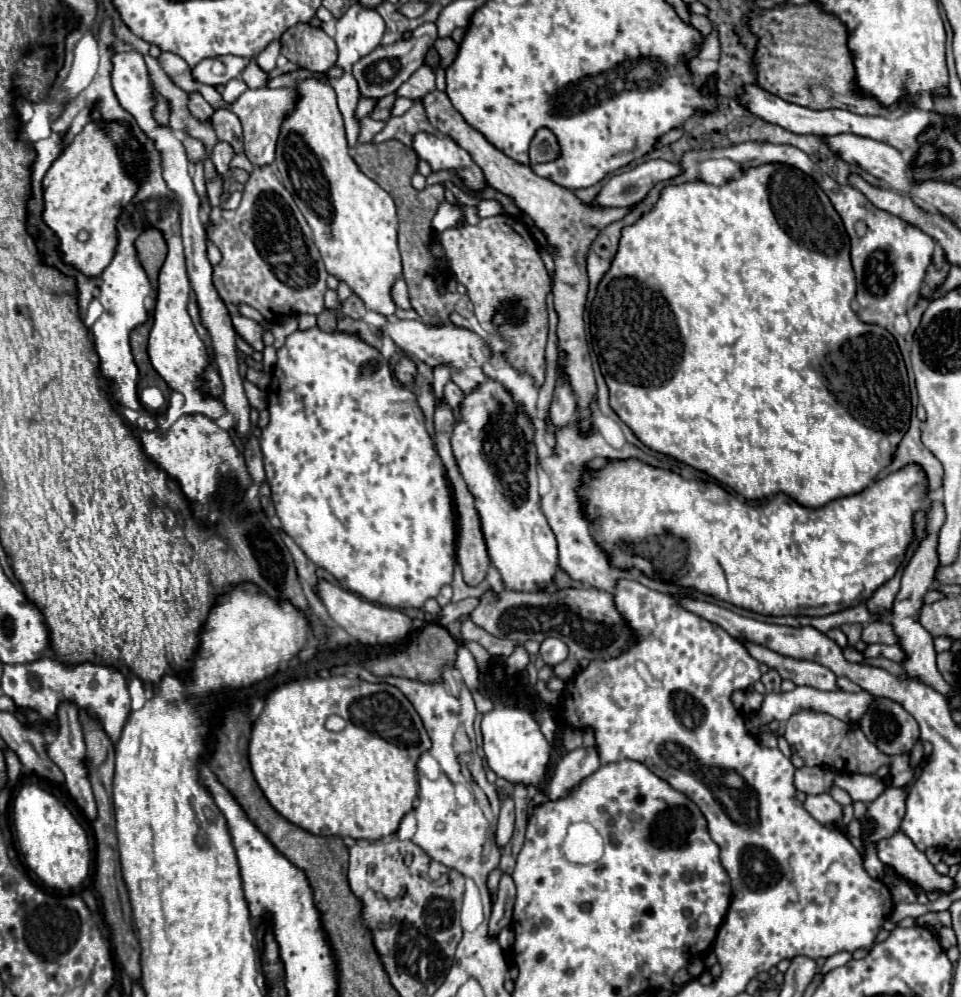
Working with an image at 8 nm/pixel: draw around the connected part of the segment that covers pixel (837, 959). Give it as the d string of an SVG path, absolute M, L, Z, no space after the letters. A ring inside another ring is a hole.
M839 952L839 954L833 954L825 964L823 964L823 968L821 968L821 972L823 974L827 974L829 970L833 970L833 968L837 968L837 966L843 966L843 964L847 964L851 960L851 954L849 952Z

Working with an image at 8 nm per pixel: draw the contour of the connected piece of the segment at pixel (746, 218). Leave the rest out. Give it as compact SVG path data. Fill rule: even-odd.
M763 164L745 170L741 178L731 180L721 188L707 182L667 186L661 192L655 208L639 222L623 230L613 266L601 280L597 298L593 300L593 350L599 358L601 372L609 386L611 408L645 446L673 456L717 478L747 500L761 500L771 494L783 492L805 508L819 508L821 504L827 504L835 498L857 494L867 488L869 482L885 466L893 462L895 450L909 430L911 398L905 362L895 338L885 328L865 324L857 318L857 314L851 310L851 300L855 298L855 292L857 284L849 258L849 236L845 232L845 226L831 206L827 194L813 178L809 178L801 170L789 168L785 164ZM851 348L851 362L855 362L857 366L857 376L853 380L853 404L841 404L827 386L827 376L825 372L821 372L821 362L829 354L847 352Z

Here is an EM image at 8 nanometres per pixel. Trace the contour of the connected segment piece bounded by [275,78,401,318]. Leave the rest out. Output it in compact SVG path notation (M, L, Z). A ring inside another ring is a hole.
M313 78L299 82L297 88L297 106L285 118L277 140L277 176L293 194L293 200L311 226L313 242L321 252L327 272L339 282L345 282L363 300L367 310L389 318L397 310L391 288L401 278L395 202L359 170L349 154L343 116L337 108L333 88Z

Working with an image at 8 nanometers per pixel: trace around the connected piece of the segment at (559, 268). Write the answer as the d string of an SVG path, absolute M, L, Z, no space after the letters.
M431 92L423 98L423 106L427 110L429 122L445 136L449 136L453 142L457 142L463 150L467 150L473 158L473 162L483 170L485 180L489 186L495 190L511 196L515 204L525 212L537 228L541 228L547 236L547 242L555 246L555 252L551 254L555 260L555 278L553 278L553 298L555 298L555 310L559 314L559 328L557 328L557 346L559 350L565 350L569 354L569 378L573 378L573 392L577 394L577 404L579 404L579 422L581 428L587 430L591 426L591 410L589 410L589 400L595 396L597 386L593 378L593 368L589 360L589 350L587 350L587 340L585 340L585 324L583 324L583 312L585 312L585 300L587 300L587 290L589 290L589 276L587 276L587 252L595 236L609 226L611 222L621 220L625 214L633 210L633 206L627 208L605 208L597 204L585 204L581 202L573 190L563 188L547 178L541 178L533 174L529 166L519 166L513 162L509 156L501 154L495 146L489 146L485 142L483 134L471 128L463 116L453 108L451 100L447 98L445 92Z

